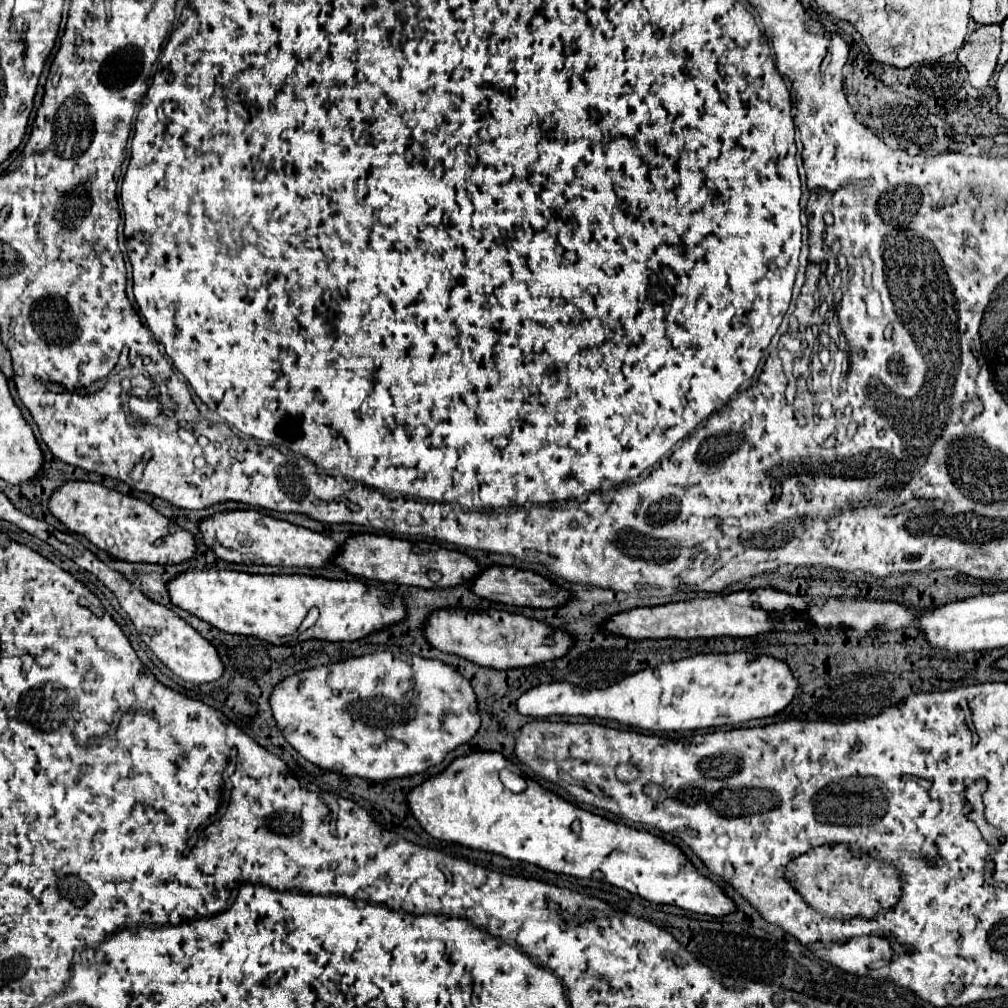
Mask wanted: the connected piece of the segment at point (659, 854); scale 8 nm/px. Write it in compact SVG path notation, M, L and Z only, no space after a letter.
M474 752L456 758L442 774L414 788L408 794L408 806L436 840L496 852L556 874L598 878L650 902L672 904L698 914L726 916L736 910L734 900L716 882L702 876L676 844L582 810L534 780L528 780L526 792L514 794L498 778L500 770L508 766L510 760L500 752Z

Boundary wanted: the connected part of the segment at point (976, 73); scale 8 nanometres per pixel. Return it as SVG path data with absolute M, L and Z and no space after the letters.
M978 26L958 50L960 64L966 66L970 82L976 88L988 86L988 80L994 74L996 58L1000 50L1000 26Z

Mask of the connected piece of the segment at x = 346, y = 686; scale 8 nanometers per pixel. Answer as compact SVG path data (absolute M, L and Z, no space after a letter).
M380 650L380 652L368 654L368 656L360 656L360 658L350 658L348 662L336 662L332 666L316 666L312 670L304 670L300 674L284 678L284 682L280 682L280 686L276 686L276 690L272 692L270 706L272 706L274 718L278 722L278 730L306 760L310 760L312 764L316 764L324 770L340 772L346 776L370 778L370 780L390 780L390 778L406 778L406 776L422 774L430 766L438 766L446 758L448 752L466 744L480 728L480 712L478 712L476 694L474 694L470 682L458 670L454 670L452 666L448 666L440 660L428 660L422 656L410 656L404 662L404 660L398 660L396 656L392 656L392 652L388 652L388 650Z

